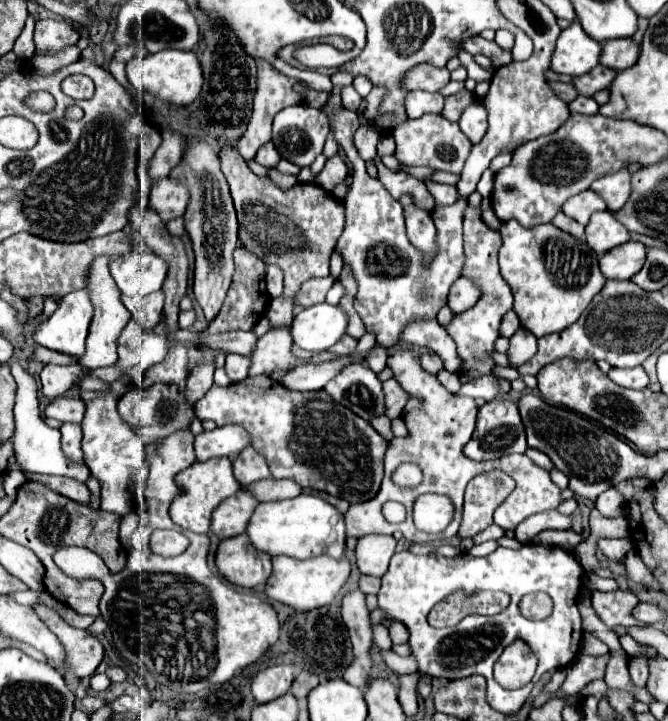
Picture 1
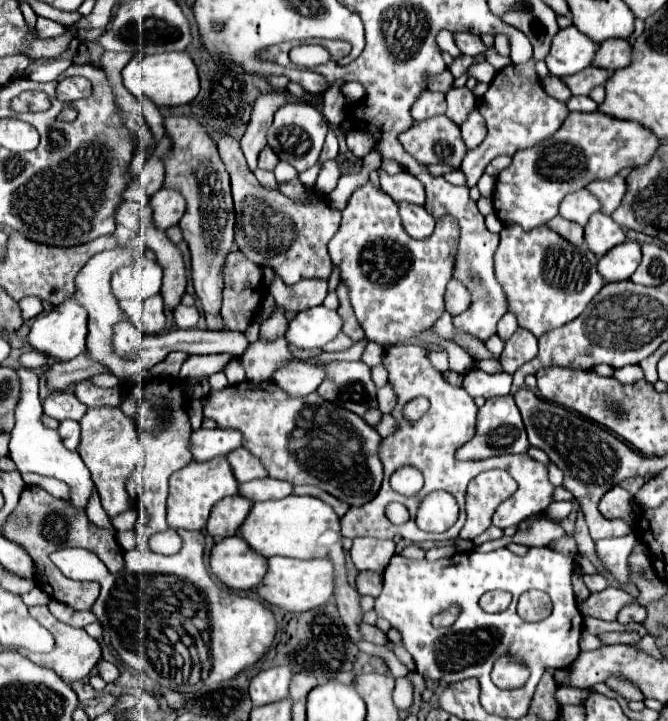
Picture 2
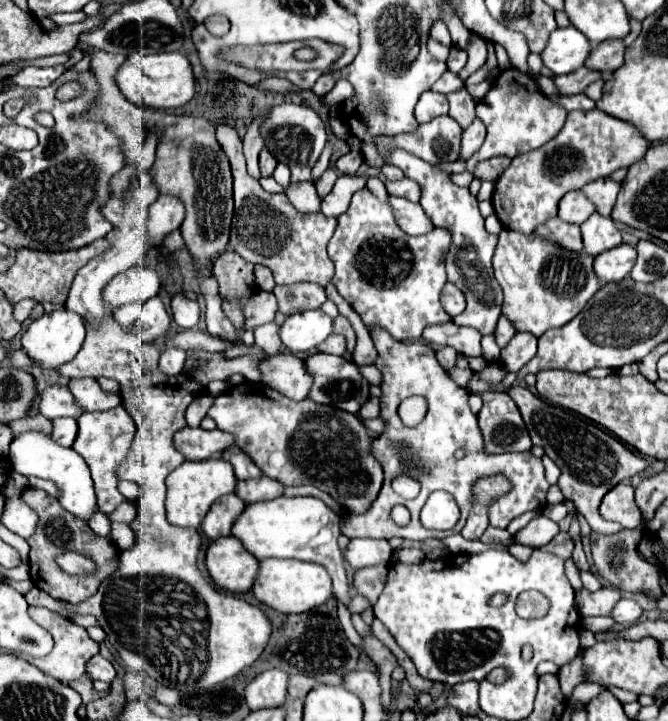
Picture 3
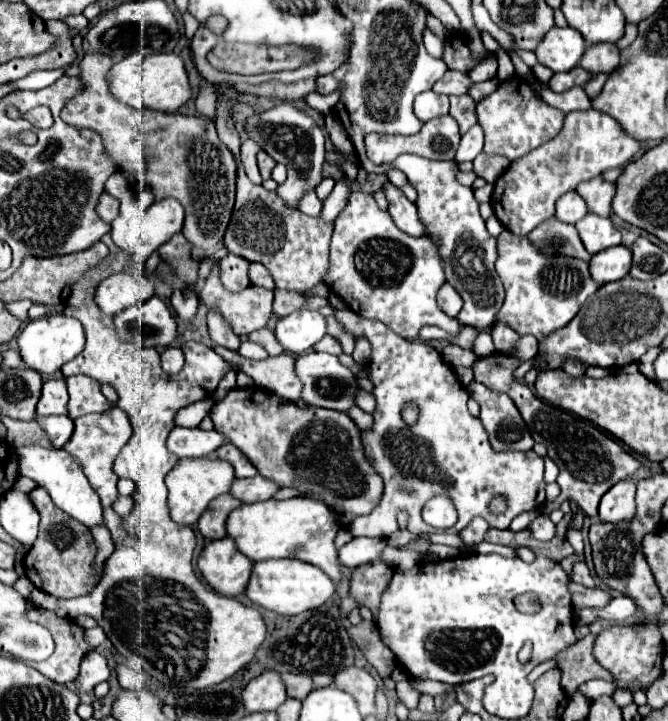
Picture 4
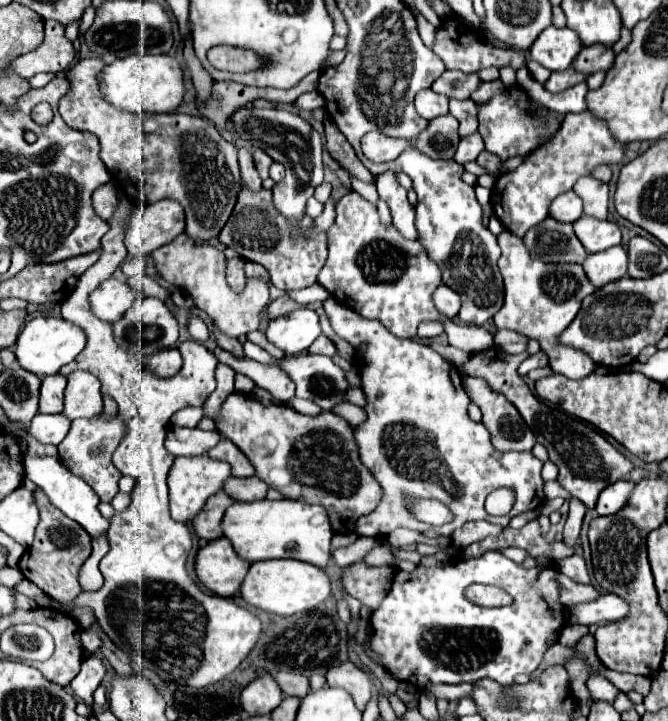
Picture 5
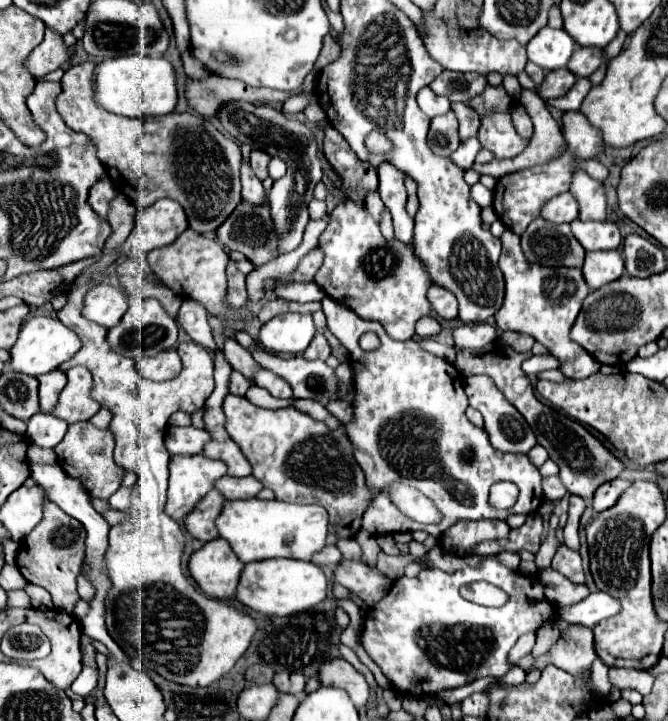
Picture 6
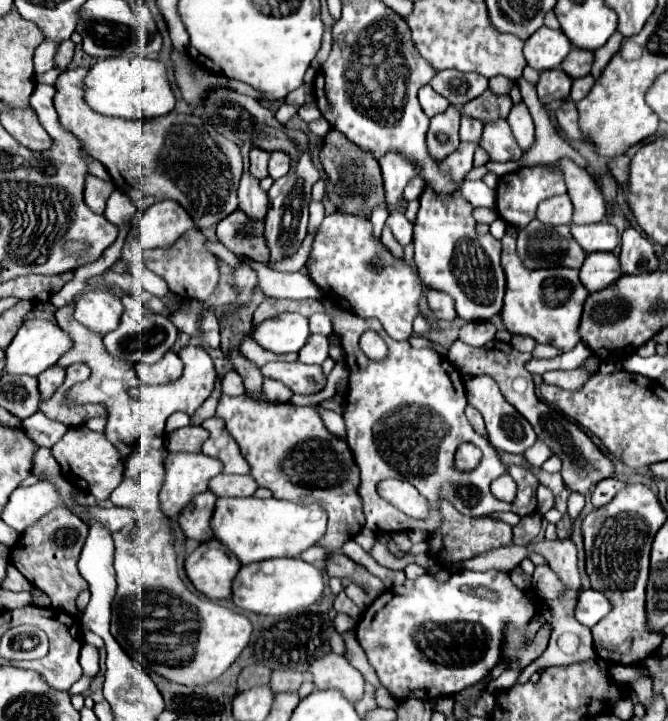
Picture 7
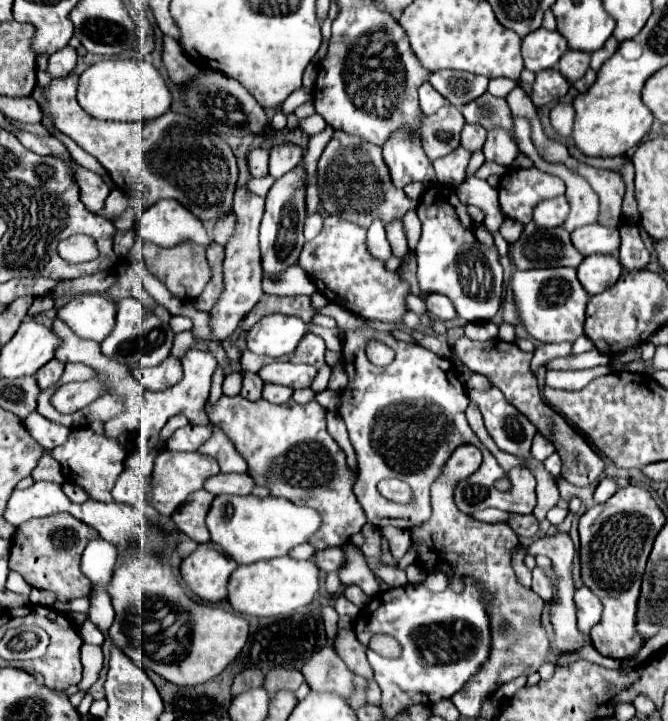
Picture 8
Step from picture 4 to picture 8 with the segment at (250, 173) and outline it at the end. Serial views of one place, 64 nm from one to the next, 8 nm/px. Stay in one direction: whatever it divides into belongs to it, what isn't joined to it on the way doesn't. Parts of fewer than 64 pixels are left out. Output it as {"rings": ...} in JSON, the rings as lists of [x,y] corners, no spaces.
{"rings":[[[244,186],[236,190],[232,212],[236,214],[236,230],[226,244],[226,258],[224,258],[224,290],[220,300],[210,310],[210,332],[212,342],[222,342],[238,328],[242,316],[254,308],[260,300],[262,292],[262,266],[260,266],[260,248],[258,248],[258,226],[264,214],[264,198],[250,194]]]}

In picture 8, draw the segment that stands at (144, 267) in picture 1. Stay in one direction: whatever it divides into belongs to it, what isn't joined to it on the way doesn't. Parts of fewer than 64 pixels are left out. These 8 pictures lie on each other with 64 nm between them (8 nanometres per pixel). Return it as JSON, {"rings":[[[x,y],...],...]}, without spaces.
{"rings":[[[80,294],[60,306],[56,318],[68,324],[76,336],[102,342],[114,328],[116,304],[102,294]]]}

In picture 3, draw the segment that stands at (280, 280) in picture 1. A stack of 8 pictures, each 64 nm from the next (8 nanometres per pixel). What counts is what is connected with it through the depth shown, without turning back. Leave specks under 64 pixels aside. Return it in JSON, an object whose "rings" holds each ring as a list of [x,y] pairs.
{"rings":[[[292,284],[292,286],[276,286],[274,296],[278,300],[278,310],[286,316],[294,312],[304,312],[312,308],[320,308],[326,302],[324,288],[318,284]]]}

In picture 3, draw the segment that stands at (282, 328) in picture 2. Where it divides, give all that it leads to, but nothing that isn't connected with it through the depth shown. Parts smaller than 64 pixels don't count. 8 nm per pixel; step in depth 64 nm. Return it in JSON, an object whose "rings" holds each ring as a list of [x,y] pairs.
{"rings":[[[270,322],[270,324],[264,324],[264,326],[260,326],[260,328],[254,330],[254,342],[260,348],[264,348],[264,352],[270,354],[270,356],[276,356],[282,350],[278,328],[280,328],[278,324]]]}

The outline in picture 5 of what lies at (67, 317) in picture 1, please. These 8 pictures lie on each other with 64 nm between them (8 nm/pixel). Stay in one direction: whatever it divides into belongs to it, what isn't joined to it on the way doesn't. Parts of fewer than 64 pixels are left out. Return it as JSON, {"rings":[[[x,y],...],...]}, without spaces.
{"rings":[[[34,316],[32,320],[26,322],[24,330],[20,332],[14,354],[20,368],[36,376],[48,376],[48,374],[56,374],[64,364],[72,362],[78,356],[78,352],[84,348],[84,344],[86,344],[86,336],[76,324],[52,316]]]}

